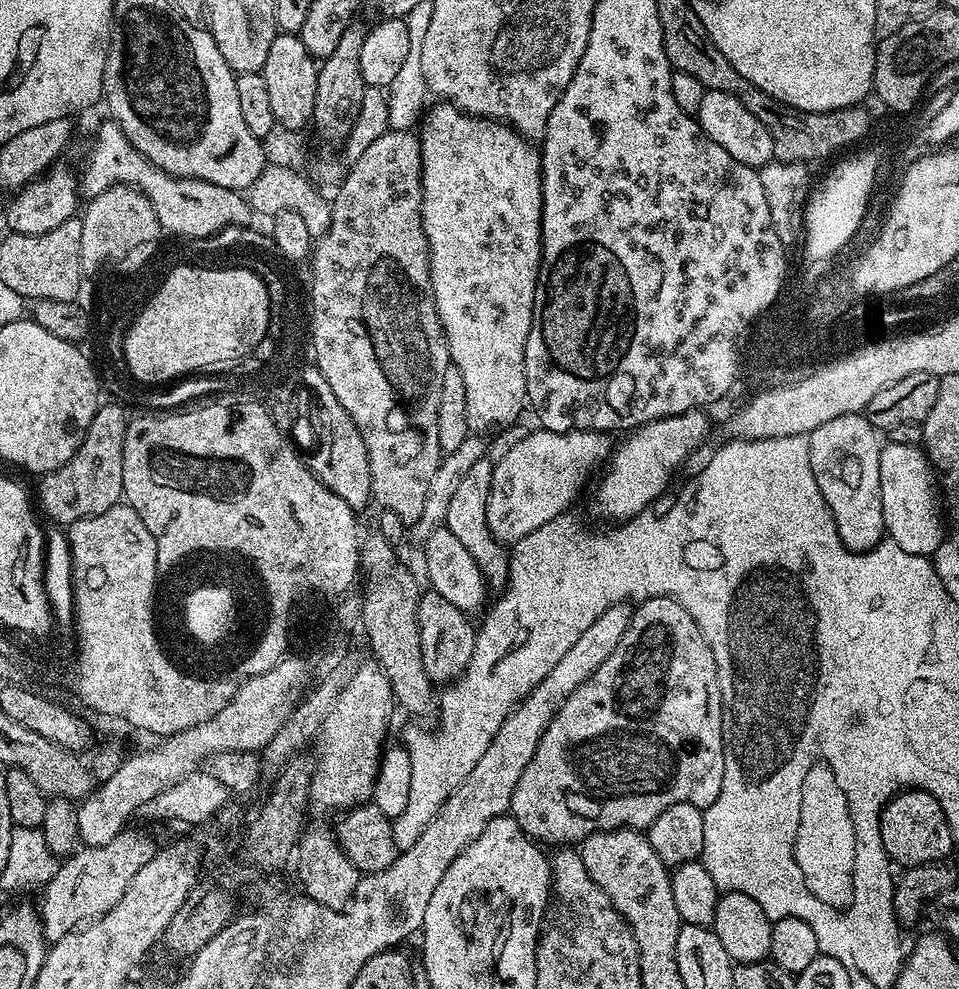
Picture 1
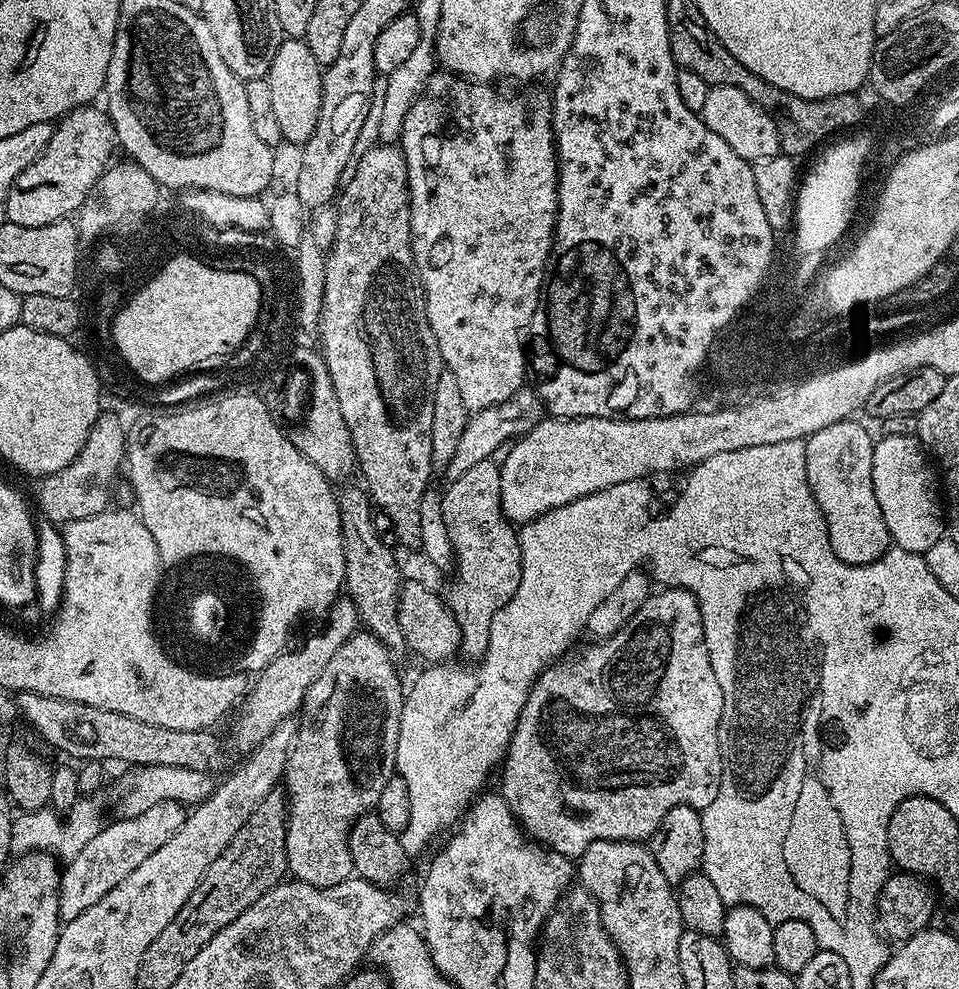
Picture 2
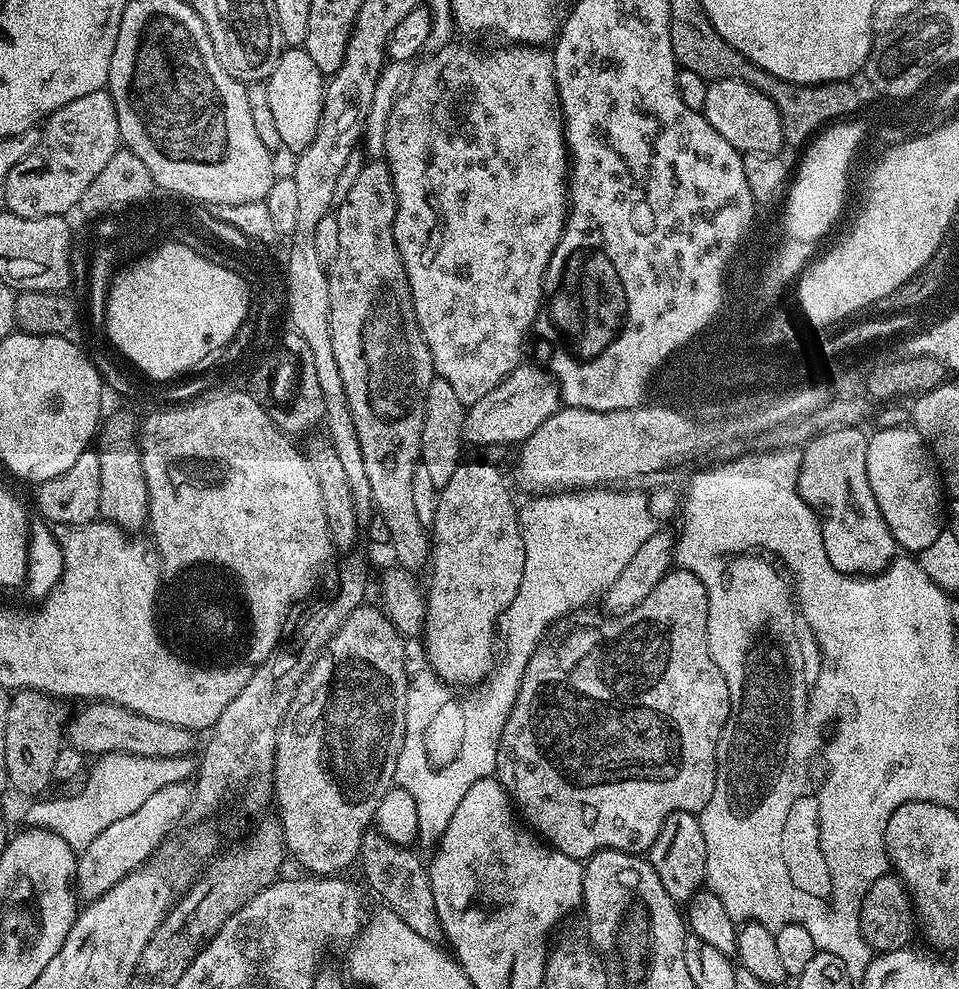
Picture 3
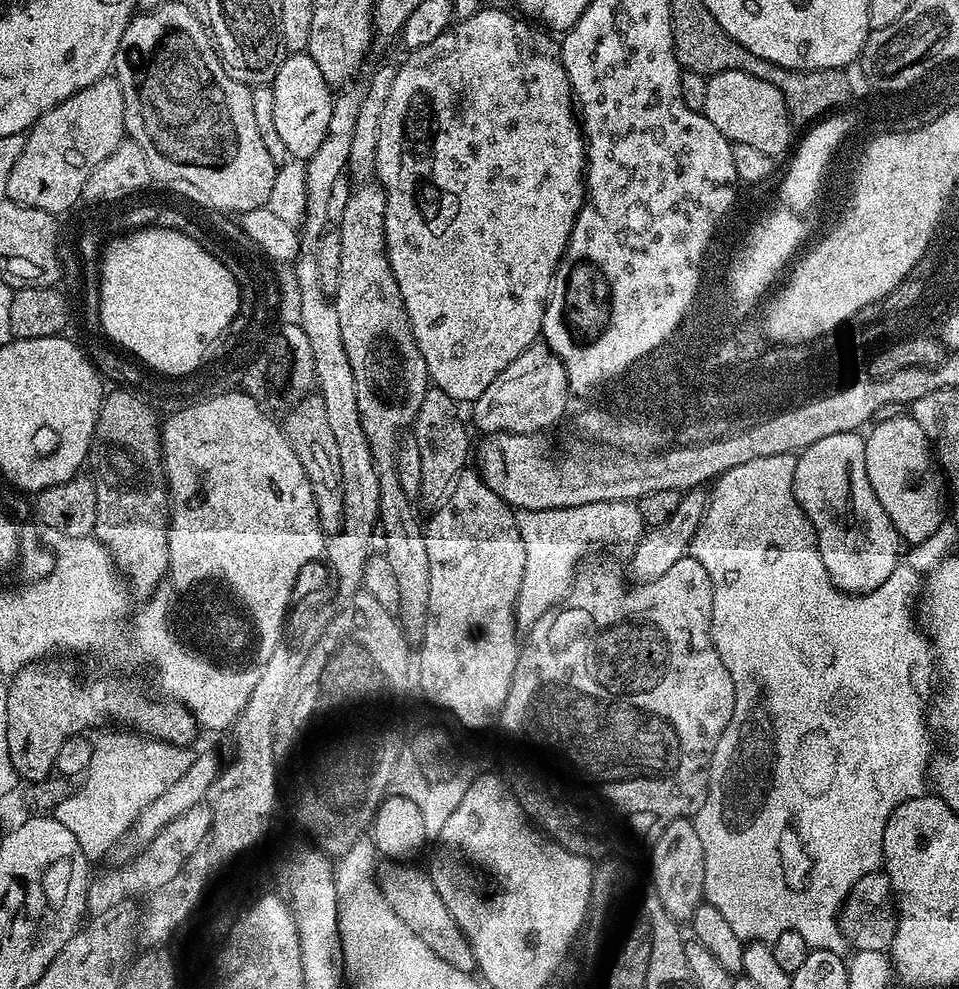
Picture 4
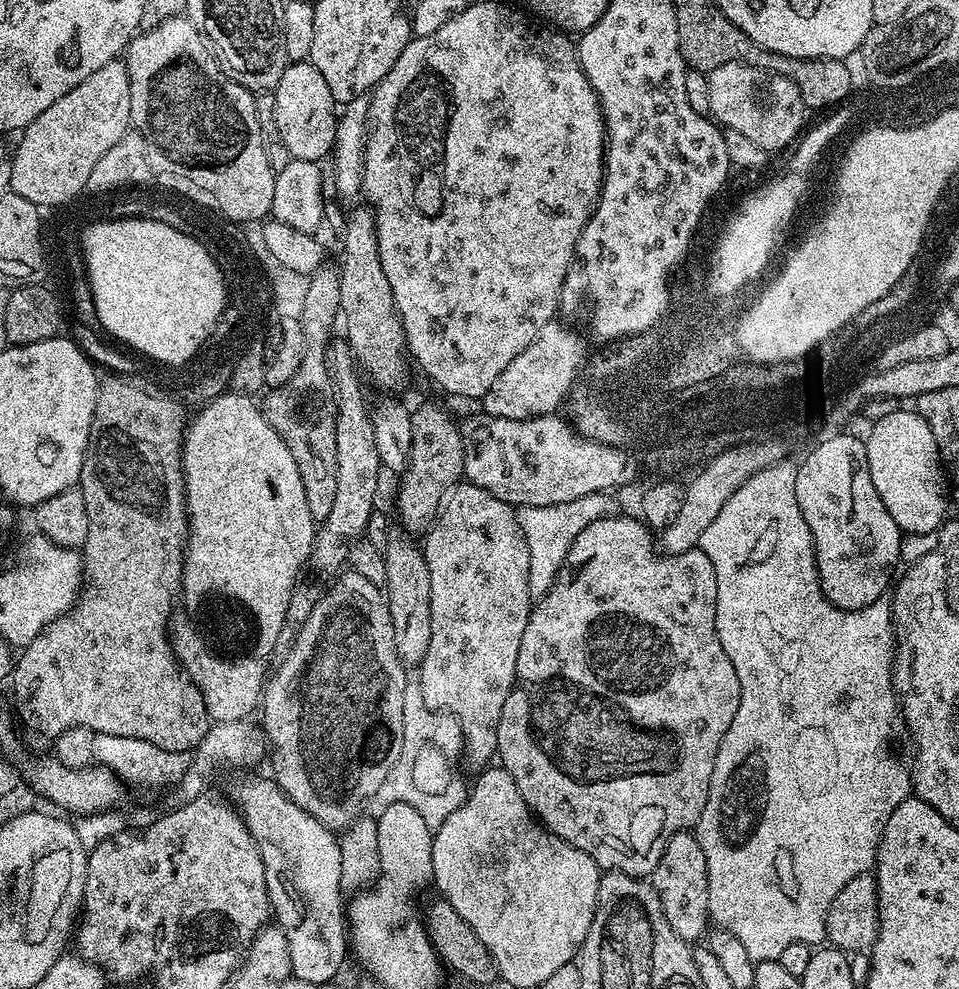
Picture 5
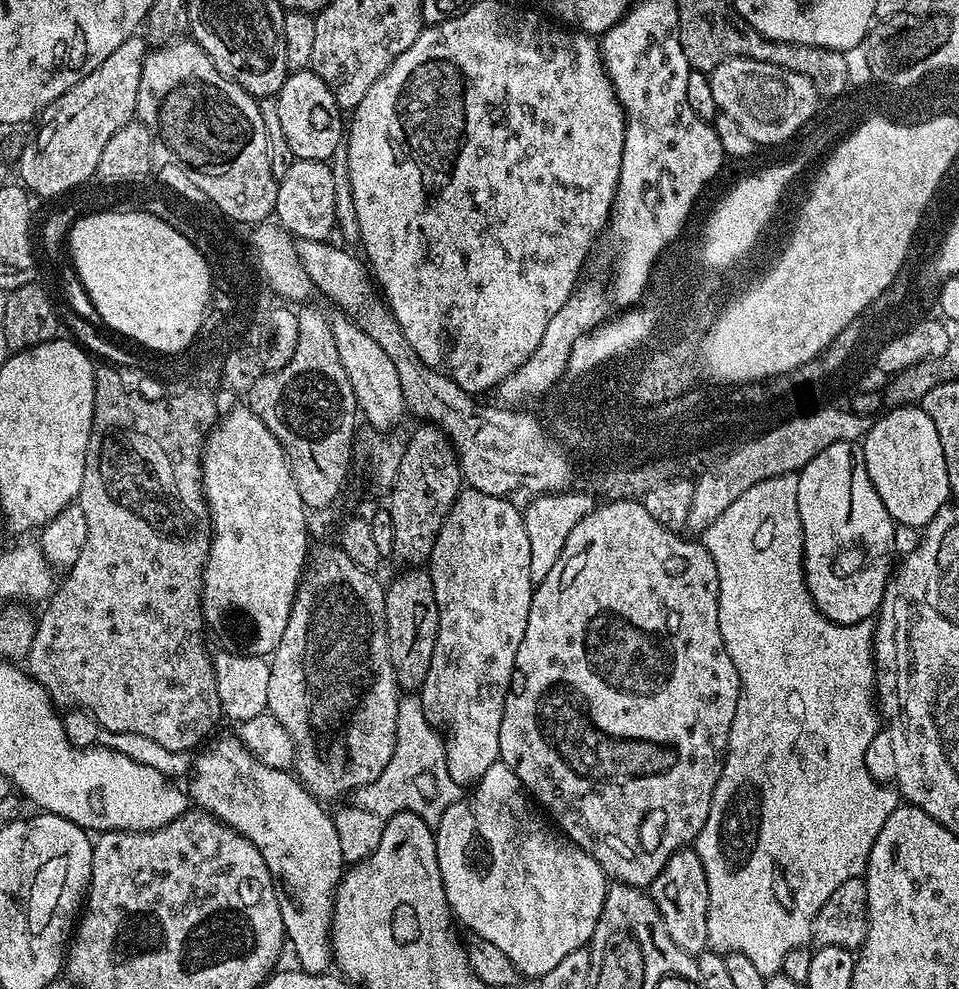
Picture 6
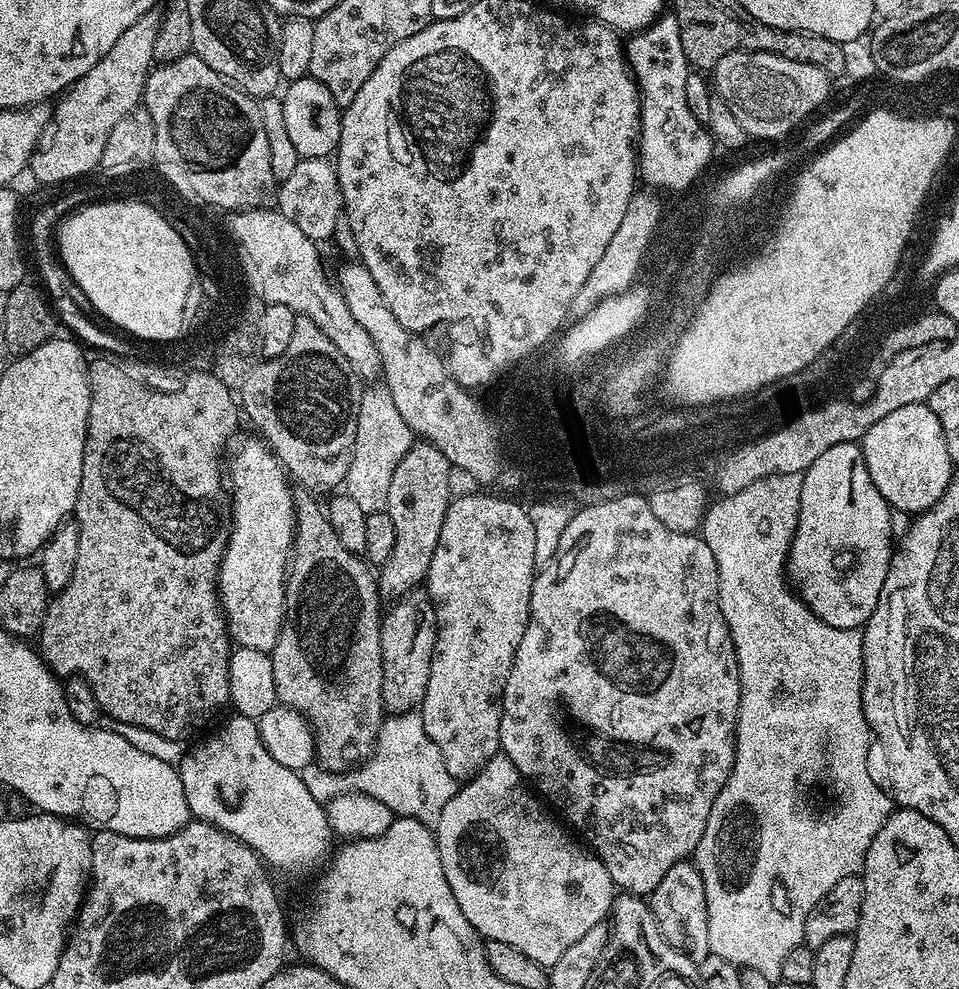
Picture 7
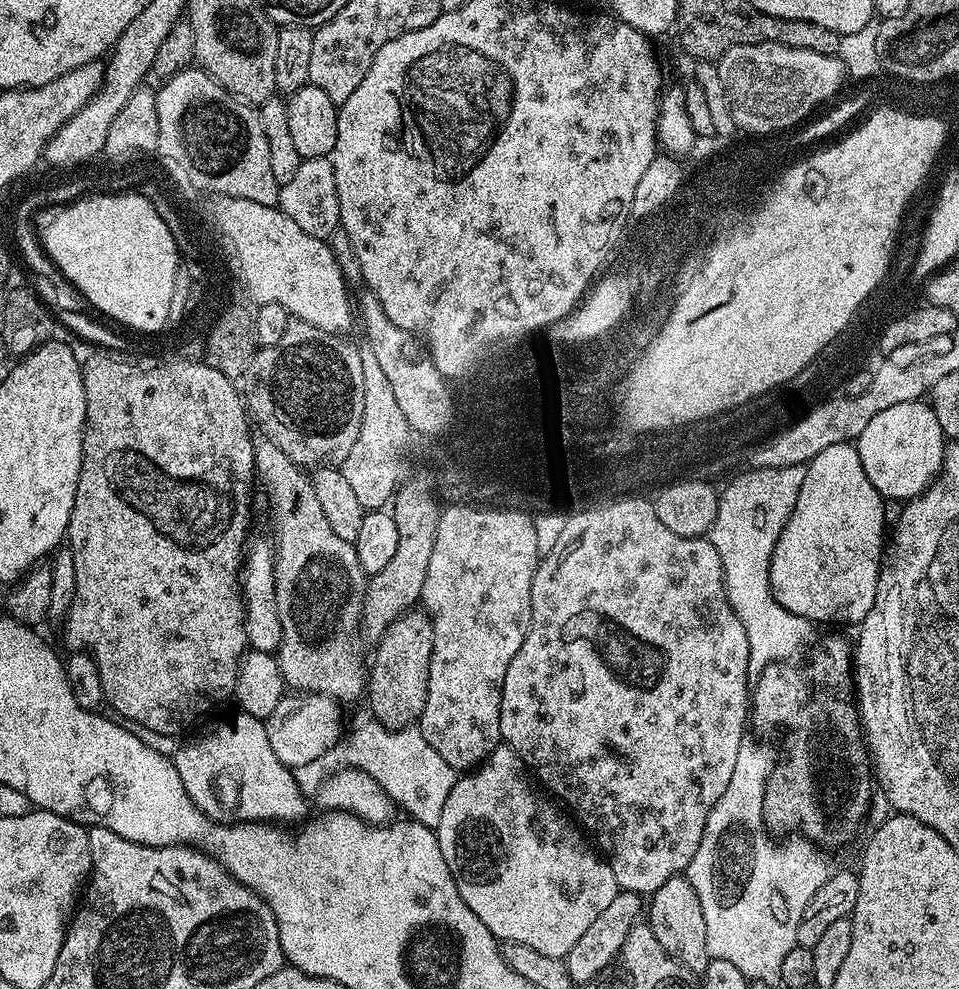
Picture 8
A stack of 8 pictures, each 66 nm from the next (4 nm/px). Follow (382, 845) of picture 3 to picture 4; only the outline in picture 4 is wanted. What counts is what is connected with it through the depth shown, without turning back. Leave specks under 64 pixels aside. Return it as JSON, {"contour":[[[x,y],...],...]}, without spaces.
{"contour":[[[390,859],[377,863],[376,880],[384,901],[391,906],[394,914],[398,914],[398,918],[402,918],[402,922],[406,922],[406,926],[410,926],[410,930],[414,930],[414,934],[418,934],[418,938],[422,938],[422,942],[426,942],[426,946],[430,946],[430,950],[434,950],[434,954],[438,954],[438,958],[442,958],[442,962],[450,962],[454,970],[475,973],[474,950],[464,937],[464,931],[454,922],[450,910],[446,910],[446,902],[442,902],[431,875],[414,865]]]}

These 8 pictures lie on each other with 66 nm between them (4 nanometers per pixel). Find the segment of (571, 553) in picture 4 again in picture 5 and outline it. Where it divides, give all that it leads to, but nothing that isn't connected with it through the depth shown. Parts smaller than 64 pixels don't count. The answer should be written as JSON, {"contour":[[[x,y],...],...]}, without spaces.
{"contour":[[[595,492],[586,494],[586,498],[574,498],[574,502],[562,502],[558,506],[530,506],[519,509],[520,529],[526,538],[526,550],[530,550],[528,585],[533,598],[542,597],[550,590],[576,535],[590,522],[600,520],[613,511],[612,498],[611,495]]]}

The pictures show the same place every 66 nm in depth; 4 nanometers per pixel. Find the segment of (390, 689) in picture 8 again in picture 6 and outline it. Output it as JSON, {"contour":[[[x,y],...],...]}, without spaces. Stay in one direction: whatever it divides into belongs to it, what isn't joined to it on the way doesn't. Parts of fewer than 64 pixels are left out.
{"contour":[[[420,566],[400,571],[404,572],[398,573],[392,581],[387,581],[384,589],[388,653],[401,689],[419,690],[424,684],[426,670],[430,670],[430,658],[434,658],[434,642],[440,621],[438,606],[434,598],[431,571]]]}

